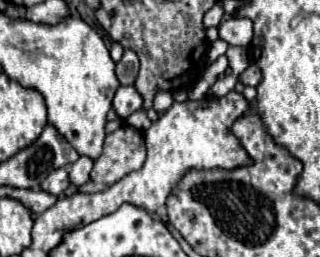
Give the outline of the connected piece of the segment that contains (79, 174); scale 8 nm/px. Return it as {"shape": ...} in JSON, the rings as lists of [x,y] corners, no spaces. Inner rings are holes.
{"shape":[[[81,156],[77,162],[73,162],[71,168],[67,168],[67,170],[69,170],[69,180],[71,180],[71,184],[83,186],[85,182],[89,182],[89,172],[91,172],[91,168],[93,168],[93,160],[87,158],[87,156]]]}

